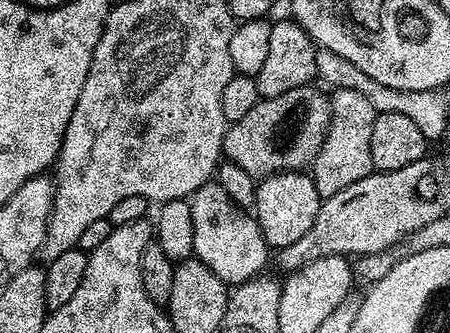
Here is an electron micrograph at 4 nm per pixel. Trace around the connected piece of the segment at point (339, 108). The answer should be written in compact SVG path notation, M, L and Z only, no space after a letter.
M334 89L329 97L331 107L331 123L327 135L323 139L323 147L319 147L319 155L313 160L311 176L315 183L315 191L319 191L322 199L343 191L343 187L351 187L351 183L359 183L368 173L374 172L371 163L371 131L375 128L377 112L371 103L367 103L364 95L350 89Z

